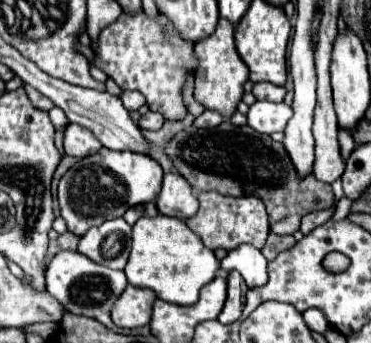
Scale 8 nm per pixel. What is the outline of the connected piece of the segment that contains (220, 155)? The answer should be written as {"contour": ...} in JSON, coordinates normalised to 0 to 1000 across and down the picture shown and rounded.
{"contour":[[[601,356],[585,373],[569,379],[531,379],[531,373],[504,373],[482,385],[456,420],[450,420],[450,449],[466,466],[466,484],[488,501],[488,513],[531,554],[585,554],[601,571],[693,571],[709,583],[725,618],[725,659],[730,676],[741,682],[790,682],[806,665],[806,641],[854,612],[881,612],[903,601],[903,571],[892,554],[892,536],[860,531],[844,507],[806,513],[801,496],[790,490],[790,472],[779,466],[779,449],[768,443],[768,426],[757,414],[730,408],[720,391],[687,385],[677,367],[628,367],[623,356]]]}

